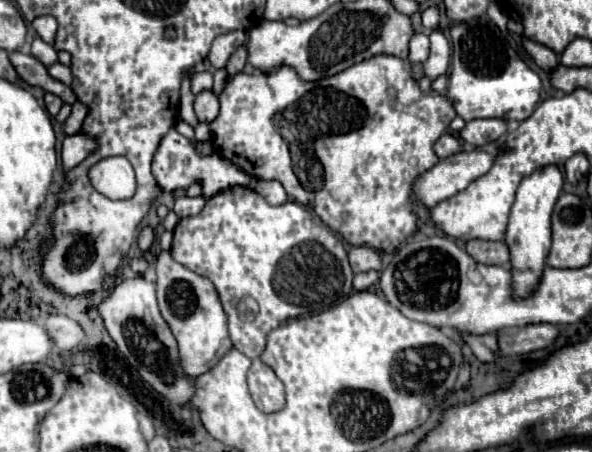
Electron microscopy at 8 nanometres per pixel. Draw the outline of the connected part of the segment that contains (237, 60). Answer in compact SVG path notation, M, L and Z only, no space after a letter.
M241 46L241 48L237 48L237 52L229 58L229 62L225 66L227 72L229 72L229 76L235 76L235 74L243 72L245 62L247 62L247 50L245 50L245 46Z

